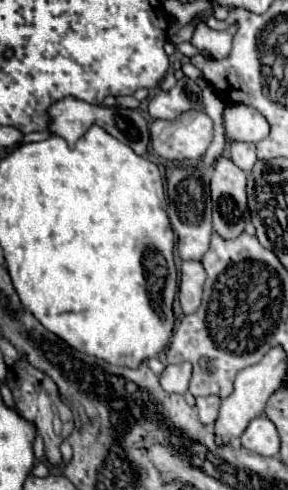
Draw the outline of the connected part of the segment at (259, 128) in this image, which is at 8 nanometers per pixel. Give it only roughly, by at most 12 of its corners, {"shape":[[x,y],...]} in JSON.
{"shape":[[226,103],[230,141],[258,143],[270,133],[254,107]]}

